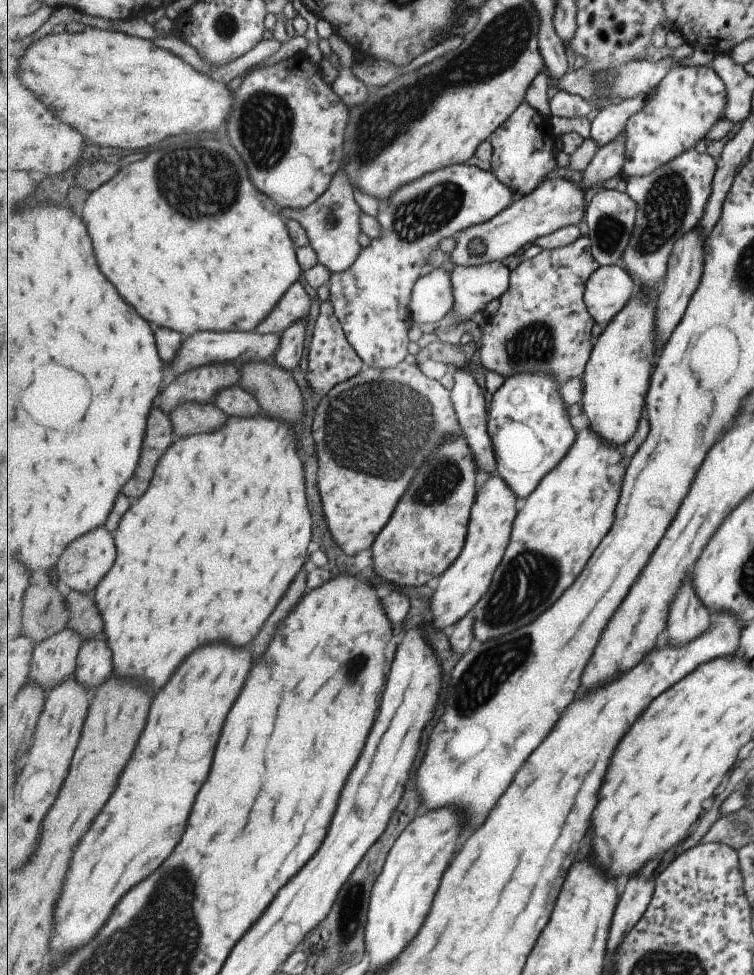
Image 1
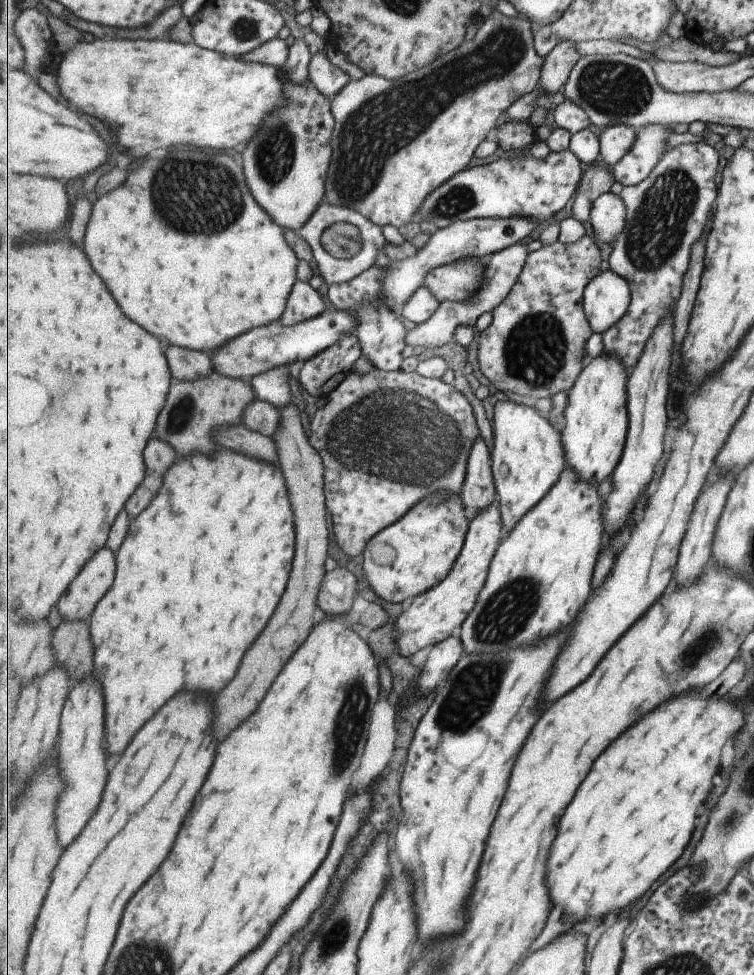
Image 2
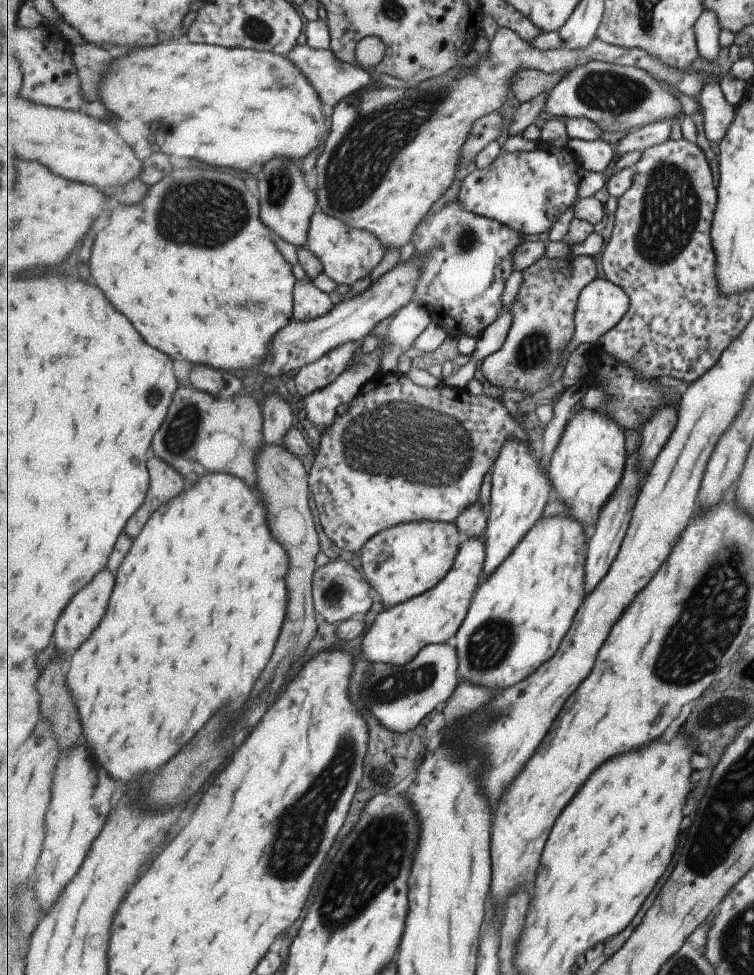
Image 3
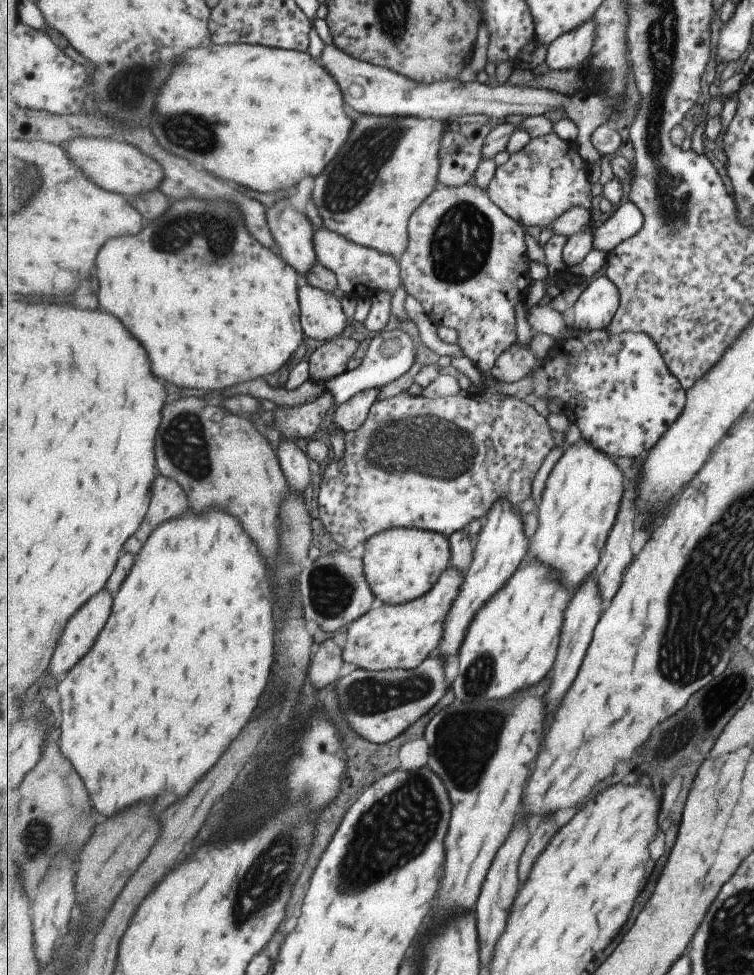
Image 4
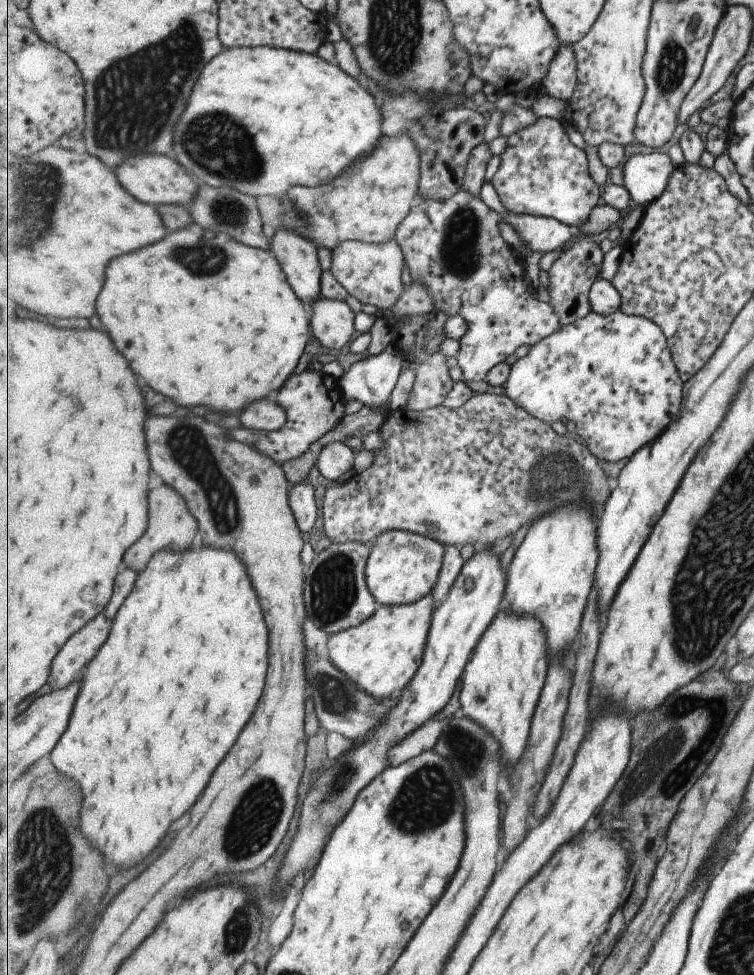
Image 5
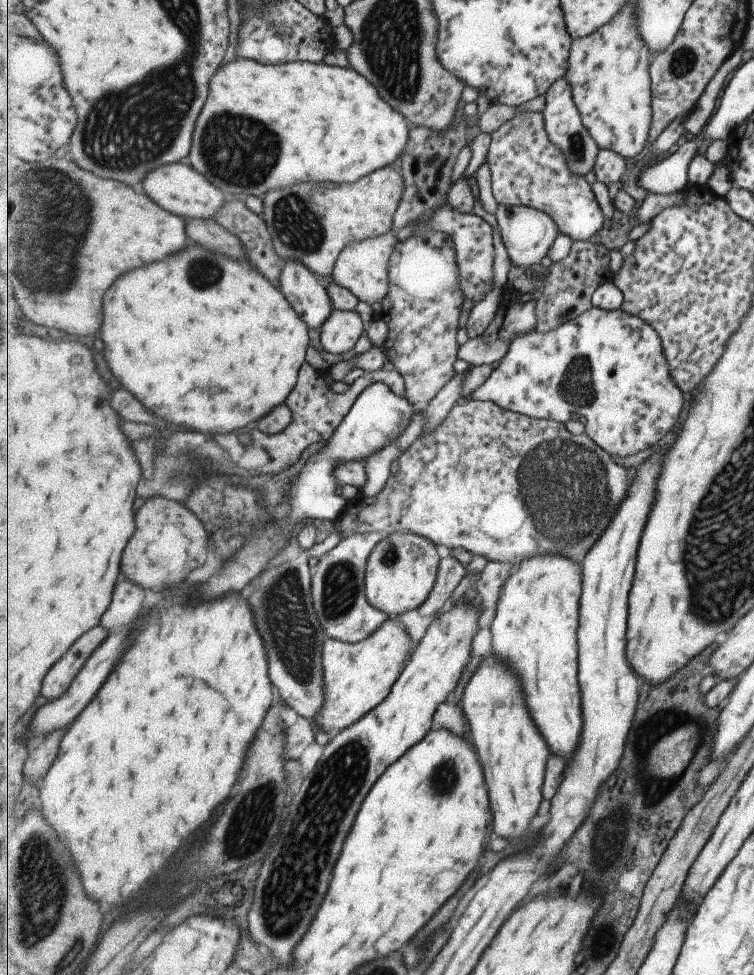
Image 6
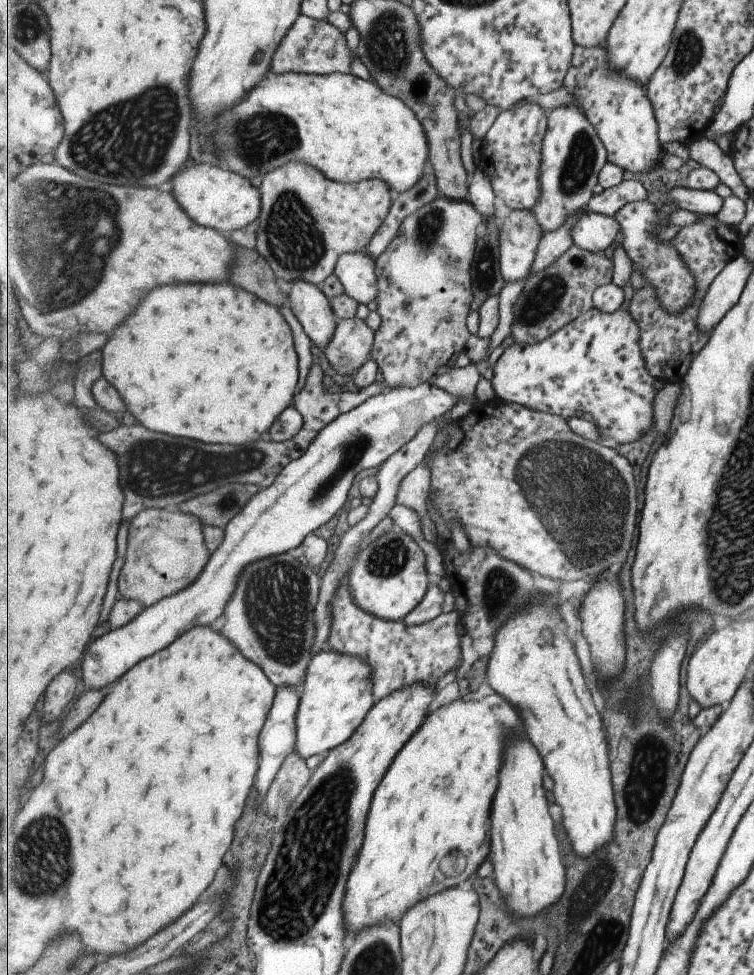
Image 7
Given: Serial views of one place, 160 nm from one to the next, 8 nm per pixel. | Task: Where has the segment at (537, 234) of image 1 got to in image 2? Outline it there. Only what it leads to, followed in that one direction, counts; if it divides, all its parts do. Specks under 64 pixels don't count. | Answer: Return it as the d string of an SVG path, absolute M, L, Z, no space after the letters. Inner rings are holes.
M515 215L509 218L489 217L465 222L457 221L447 228L437 229L431 232L427 244L417 250L414 256L401 261L391 261L381 296L388 307L402 311L404 304L412 298L418 288L421 288L426 274L433 268L469 259L489 259L514 244L526 243L529 240L529 234L537 228L537 224L538 222L532 216Z

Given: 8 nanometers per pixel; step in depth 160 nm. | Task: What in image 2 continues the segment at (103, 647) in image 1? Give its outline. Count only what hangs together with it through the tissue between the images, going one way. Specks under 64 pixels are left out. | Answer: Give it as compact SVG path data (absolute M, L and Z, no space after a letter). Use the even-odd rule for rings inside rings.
M87 676L83 682L77 681L70 690L62 712L61 722L61 762L65 764L65 780L69 784L65 796L61 798L61 812L57 816L57 828L61 832L61 844L69 846L85 828L89 818L95 814L103 788L107 784L107 758L105 758L105 698L103 688L95 676Z

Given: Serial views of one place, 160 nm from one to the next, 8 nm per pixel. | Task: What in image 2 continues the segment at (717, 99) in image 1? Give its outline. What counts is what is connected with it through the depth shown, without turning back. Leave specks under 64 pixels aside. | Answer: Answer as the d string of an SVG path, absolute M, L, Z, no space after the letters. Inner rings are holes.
M662 124L636 129L636 139L631 150L612 168L616 182L624 187L641 184L668 152L667 140L673 134L672 126Z

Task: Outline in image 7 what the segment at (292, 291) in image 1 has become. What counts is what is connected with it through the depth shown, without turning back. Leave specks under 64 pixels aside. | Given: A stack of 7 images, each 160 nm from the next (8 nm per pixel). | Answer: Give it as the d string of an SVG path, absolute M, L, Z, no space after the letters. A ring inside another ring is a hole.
M357 317L340 319L324 354L339 374L354 376L370 358L375 342L376 332L365 320Z

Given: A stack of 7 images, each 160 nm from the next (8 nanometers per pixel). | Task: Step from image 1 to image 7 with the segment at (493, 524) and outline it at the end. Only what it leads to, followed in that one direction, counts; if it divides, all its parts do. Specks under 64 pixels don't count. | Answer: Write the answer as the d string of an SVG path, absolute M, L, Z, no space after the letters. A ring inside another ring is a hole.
M320 650L312 658L301 692L296 718L298 735L295 751L305 758L314 754L326 756L355 734L375 706L375 698L374 666L367 659Z

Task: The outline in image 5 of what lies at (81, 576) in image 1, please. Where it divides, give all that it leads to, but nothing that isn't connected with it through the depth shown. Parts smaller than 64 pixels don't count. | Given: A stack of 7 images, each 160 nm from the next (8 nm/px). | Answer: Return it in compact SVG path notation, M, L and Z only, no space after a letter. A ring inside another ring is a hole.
M101 612L101 616L95 616L89 626L79 630L69 638L69 644L61 648L57 654L57 660L53 662L53 672L50 672L49 686L55 689L63 689L71 682L81 678L81 672L85 666L97 656L99 646L107 642L111 630L109 618Z

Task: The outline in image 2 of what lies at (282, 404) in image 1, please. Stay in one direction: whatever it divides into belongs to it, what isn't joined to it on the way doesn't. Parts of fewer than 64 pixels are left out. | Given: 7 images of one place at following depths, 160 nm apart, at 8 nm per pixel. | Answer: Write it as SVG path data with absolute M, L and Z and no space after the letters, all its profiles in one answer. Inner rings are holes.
M289 403L280 410L280 425L275 434L275 444L279 454L279 464L285 468L285 478L289 480L289 492L293 492L293 508L297 508L297 564L293 564L293 576L289 580L289 592L277 608L277 616L269 622L269 628L257 638L257 644L249 648L241 672L235 680L221 692L221 716L217 716L217 736L227 738L243 720L247 720L265 698L267 690L289 662L289 658L301 648L307 640L311 628L315 626L315 612L322 579L326 574L325 562L329 556L329 522L327 522L327 505L325 484L325 463L319 451L311 444L301 422L301 410L297 404Z

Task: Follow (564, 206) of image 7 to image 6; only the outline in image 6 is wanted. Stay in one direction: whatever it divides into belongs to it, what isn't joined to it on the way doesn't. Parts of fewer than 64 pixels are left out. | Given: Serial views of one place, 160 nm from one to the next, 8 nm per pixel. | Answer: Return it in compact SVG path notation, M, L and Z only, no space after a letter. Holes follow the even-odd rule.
M567 77L556 80L547 91L546 107L543 115L548 135L565 153L569 168L572 168L574 173L581 173L582 175L587 174L589 170L593 170L601 148L585 126L584 117L580 109L577 108L572 86Z

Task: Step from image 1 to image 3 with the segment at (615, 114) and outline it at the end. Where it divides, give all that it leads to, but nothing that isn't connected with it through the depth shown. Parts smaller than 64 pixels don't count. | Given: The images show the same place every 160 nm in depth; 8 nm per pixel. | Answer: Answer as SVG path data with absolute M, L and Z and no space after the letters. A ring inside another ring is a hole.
M661 121L660 123L653 123L646 127L631 129L628 133L621 137L616 144L615 162L635 150L645 151L646 148L651 148L661 143L666 143L671 138L671 125L674 122Z

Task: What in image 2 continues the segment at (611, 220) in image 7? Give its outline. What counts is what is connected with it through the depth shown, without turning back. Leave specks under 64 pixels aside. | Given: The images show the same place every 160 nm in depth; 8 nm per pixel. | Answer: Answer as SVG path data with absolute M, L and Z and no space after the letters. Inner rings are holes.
M570 148L561 152L551 151L551 154L547 154L547 158L543 159L535 158L529 152L522 153L522 155L515 160L497 160L458 172L453 178L435 188L419 207L413 221L417 224L427 222L431 232L434 232L437 229L447 228L457 221L529 215L539 224L544 220L549 220L551 216L556 216L555 214L559 210L563 210L569 204L569 200L576 195L577 189L580 187L579 182L583 178L581 159Z

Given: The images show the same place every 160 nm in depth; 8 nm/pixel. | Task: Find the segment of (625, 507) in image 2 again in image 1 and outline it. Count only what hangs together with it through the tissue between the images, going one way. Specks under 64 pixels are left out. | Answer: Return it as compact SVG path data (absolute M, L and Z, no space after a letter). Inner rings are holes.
M701 222L688 230L677 242L669 259L668 274L661 286L658 288L660 295L657 298L658 304L658 337L660 346L658 354L662 352L666 342L671 338L677 325L681 322L687 307L691 302L693 294L697 292L704 277L706 266L706 236L703 234Z

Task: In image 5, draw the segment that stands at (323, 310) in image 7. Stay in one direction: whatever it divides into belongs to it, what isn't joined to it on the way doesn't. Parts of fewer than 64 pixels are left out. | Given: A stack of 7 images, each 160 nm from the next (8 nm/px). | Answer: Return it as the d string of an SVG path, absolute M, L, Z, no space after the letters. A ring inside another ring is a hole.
M279 226L271 251L280 260L288 281L307 306L321 297L323 271L312 240L293 229Z

